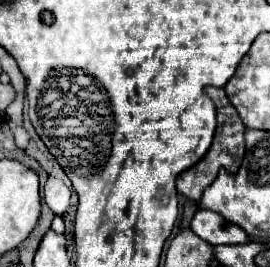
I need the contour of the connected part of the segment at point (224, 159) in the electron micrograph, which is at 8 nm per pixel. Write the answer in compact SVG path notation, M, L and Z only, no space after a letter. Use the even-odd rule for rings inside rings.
M206 87L206 93L212 97L212 101L216 105L216 111L218 111L218 127L216 127L216 133L214 133L214 141L212 141L208 153L196 165L190 167L188 171L180 173L178 179L176 179L178 193L182 193L184 197L188 197L192 201L200 201L202 191L216 179L220 169L226 169L228 173L236 173L240 163L242 163L242 157L244 157L244 131L246 131L246 127L244 127L244 123L242 123L242 119L238 115L238 111L228 101L224 89Z

